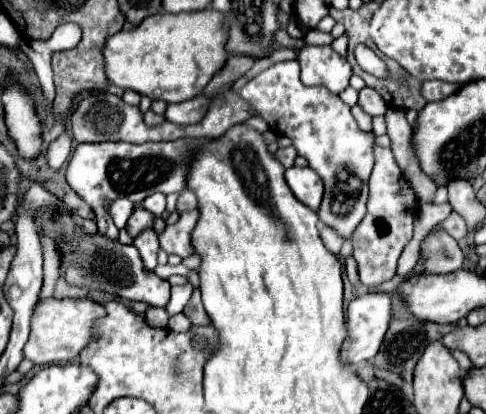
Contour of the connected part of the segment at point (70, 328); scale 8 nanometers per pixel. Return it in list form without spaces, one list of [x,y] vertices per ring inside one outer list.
[[[46,298],[40,300],[34,308],[30,320],[30,338],[24,346],[24,358],[32,360],[34,364],[48,364],[48,362],[70,362],[74,360],[80,350],[88,344],[90,328],[96,318],[104,314],[104,308],[88,298],[72,300],[72,298]]]

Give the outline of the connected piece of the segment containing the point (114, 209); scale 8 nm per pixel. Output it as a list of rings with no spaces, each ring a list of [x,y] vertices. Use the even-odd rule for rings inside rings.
[[[118,198],[116,202],[112,202],[112,206],[110,206],[110,216],[112,216],[114,224],[116,224],[118,228],[124,228],[126,222],[128,222],[128,218],[130,218],[130,214],[134,212],[134,208],[136,208],[136,204],[130,202],[128,198]]]

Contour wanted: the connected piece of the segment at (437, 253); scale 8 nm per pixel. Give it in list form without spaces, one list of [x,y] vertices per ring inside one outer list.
[[[432,230],[420,248],[428,256],[424,268],[426,274],[450,274],[464,264],[464,254],[458,248],[458,242],[442,230]]]

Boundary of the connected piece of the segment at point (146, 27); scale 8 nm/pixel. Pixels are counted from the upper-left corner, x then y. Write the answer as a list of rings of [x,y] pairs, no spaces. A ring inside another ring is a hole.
[[[214,8],[180,14],[160,12],[132,30],[108,38],[104,48],[106,76],[112,84],[146,94],[150,100],[184,102],[202,94],[206,84],[224,68],[226,42],[226,18]]]

